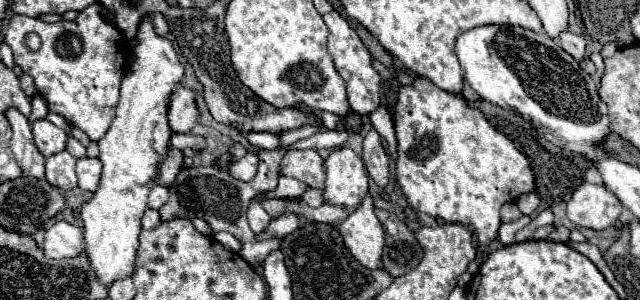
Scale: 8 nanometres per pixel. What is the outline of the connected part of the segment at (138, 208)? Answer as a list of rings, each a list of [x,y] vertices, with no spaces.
[[[149,16],[141,22],[137,40],[139,44],[133,48],[135,62],[121,82],[117,114],[107,134],[99,140],[99,160],[103,162],[101,182],[93,198],[81,208],[81,218],[85,224],[85,252],[99,282],[103,284],[131,276],[135,270],[135,252],[139,246],[141,218],[147,210],[147,194],[159,178],[159,166],[167,156],[173,136],[169,130],[167,104],[175,84],[183,76],[183,66],[177,58],[177,52],[169,40],[153,32]]]

